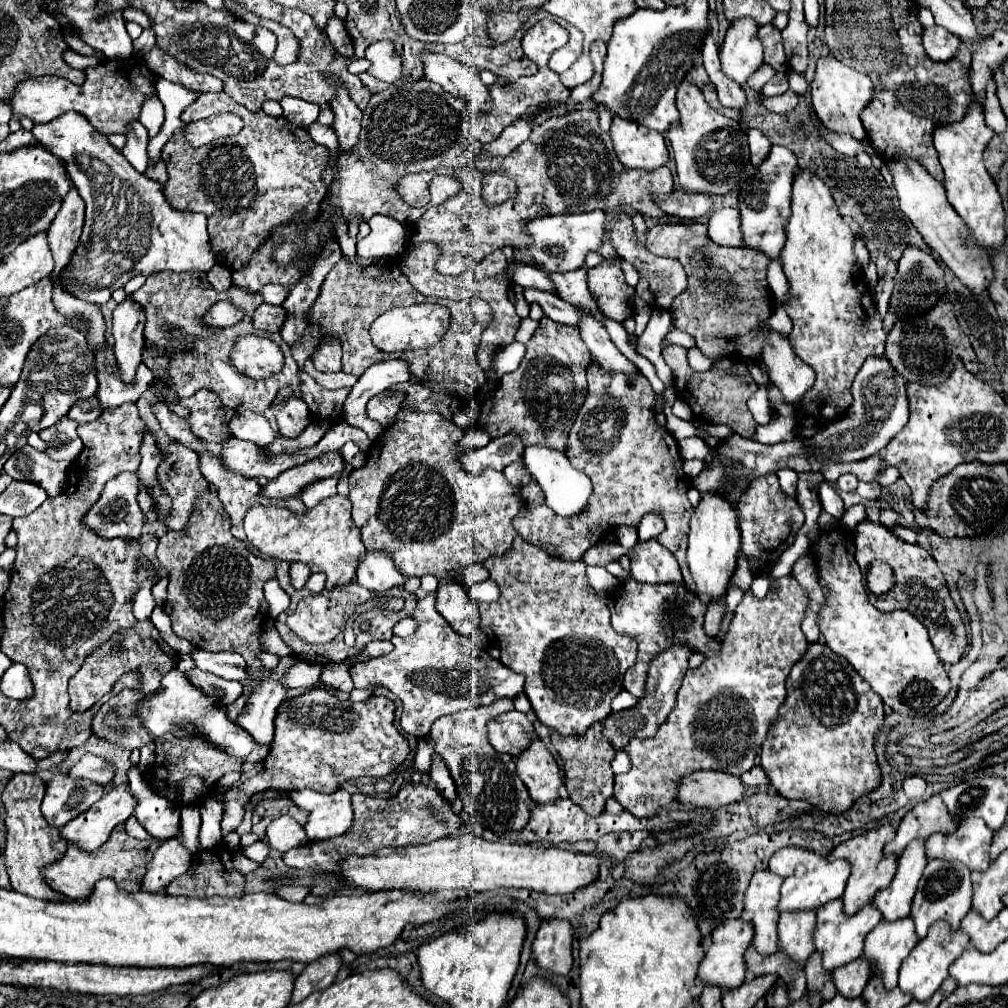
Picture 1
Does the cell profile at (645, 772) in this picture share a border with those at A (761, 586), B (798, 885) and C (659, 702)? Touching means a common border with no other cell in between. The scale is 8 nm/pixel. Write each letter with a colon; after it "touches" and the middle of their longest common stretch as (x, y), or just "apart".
A: touches (757, 596)
B: apart
C: touches (666, 717)

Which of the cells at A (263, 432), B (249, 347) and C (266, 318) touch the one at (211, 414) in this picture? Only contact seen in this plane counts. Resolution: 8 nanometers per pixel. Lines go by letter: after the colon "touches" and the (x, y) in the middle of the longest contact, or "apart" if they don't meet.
A: touches (228, 424)
B: apart
C: apart

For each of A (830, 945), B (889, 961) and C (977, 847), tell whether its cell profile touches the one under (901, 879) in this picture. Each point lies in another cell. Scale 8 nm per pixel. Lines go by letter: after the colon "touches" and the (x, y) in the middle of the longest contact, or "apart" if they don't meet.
A: touches (878, 909)
B: touches (895, 919)
C: touches (926, 849)

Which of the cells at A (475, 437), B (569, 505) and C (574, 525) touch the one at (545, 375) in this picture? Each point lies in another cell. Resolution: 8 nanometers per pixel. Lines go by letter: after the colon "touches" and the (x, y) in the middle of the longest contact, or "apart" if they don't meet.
A: touches (485, 431)
B: touches (546, 446)
C: touches (579, 406)

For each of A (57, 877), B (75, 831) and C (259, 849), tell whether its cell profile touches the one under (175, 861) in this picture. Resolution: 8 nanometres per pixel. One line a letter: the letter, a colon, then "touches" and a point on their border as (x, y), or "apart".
A: touches (147, 864)
B: apart
C: apart

